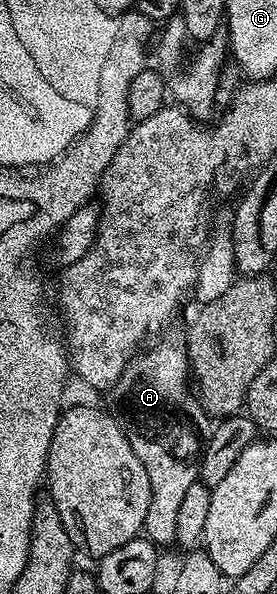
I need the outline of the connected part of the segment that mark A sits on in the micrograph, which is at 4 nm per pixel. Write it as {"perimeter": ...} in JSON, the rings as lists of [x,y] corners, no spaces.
{"perimeter":[[[159,343],[148,355],[142,355],[132,358],[113,388],[113,414],[118,419],[119,426],[123,428],[129,445],[133,445],[133,453],[137,453],[141,465],[145,465],[145,473],[149,473],[151,508],[143,522],[146,538],[156,545],[171,545],[175,543],[177,533],[177,509],[185,492],[189,490],[189,485],[193,485],[199,479],[199,457],[205,443],[204,436],[199,436],[199,422],[205,419],[205,412],[192,388],[191,391],[187,388],[189,364],[187,352],[180,344],[178,347],[175,343]]]}

